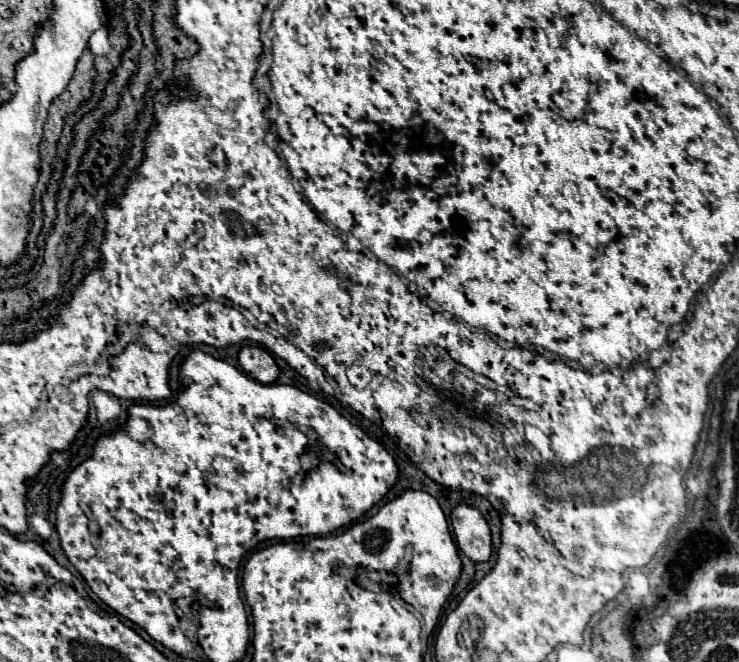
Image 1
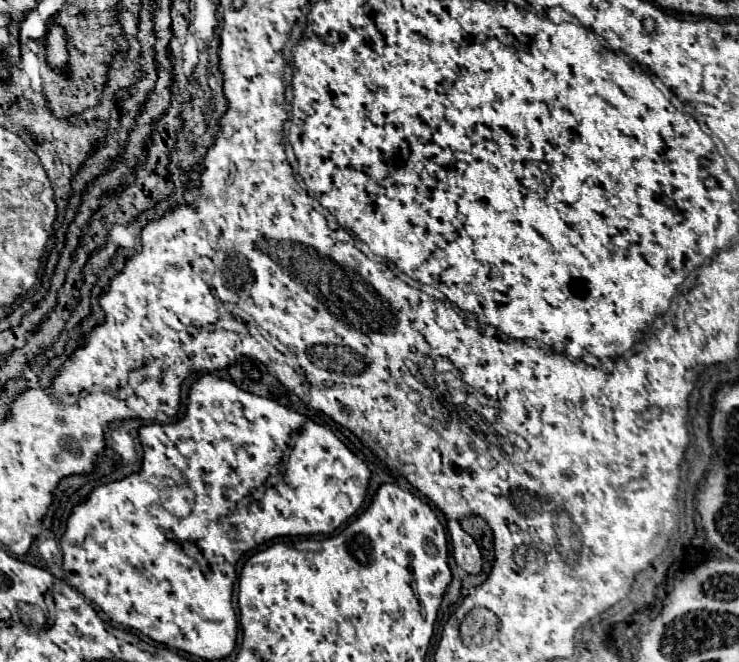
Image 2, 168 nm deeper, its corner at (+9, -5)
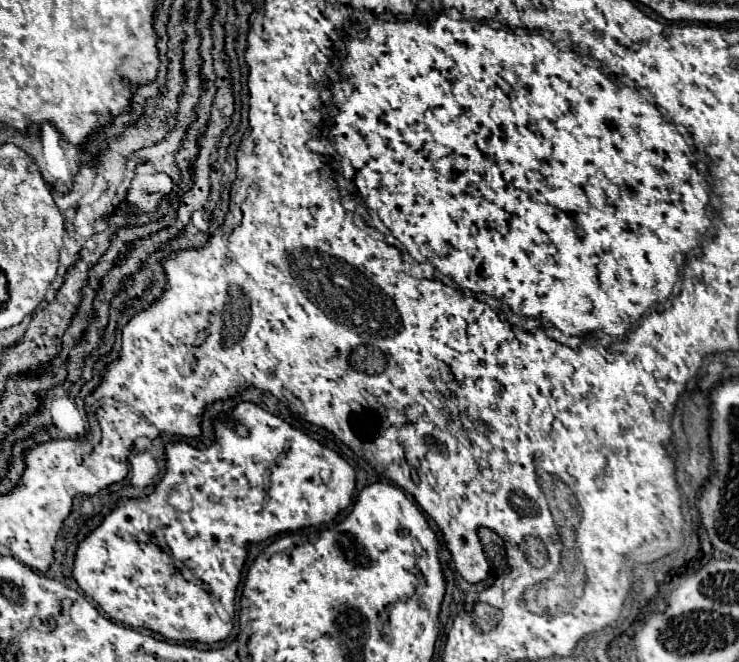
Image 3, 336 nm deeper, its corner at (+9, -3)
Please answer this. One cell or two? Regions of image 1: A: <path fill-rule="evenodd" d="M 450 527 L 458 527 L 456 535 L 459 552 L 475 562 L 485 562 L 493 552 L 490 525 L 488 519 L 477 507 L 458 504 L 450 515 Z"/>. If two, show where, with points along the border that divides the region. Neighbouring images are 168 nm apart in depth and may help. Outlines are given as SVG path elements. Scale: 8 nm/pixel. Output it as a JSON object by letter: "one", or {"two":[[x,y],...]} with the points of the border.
{"A":"one"}

